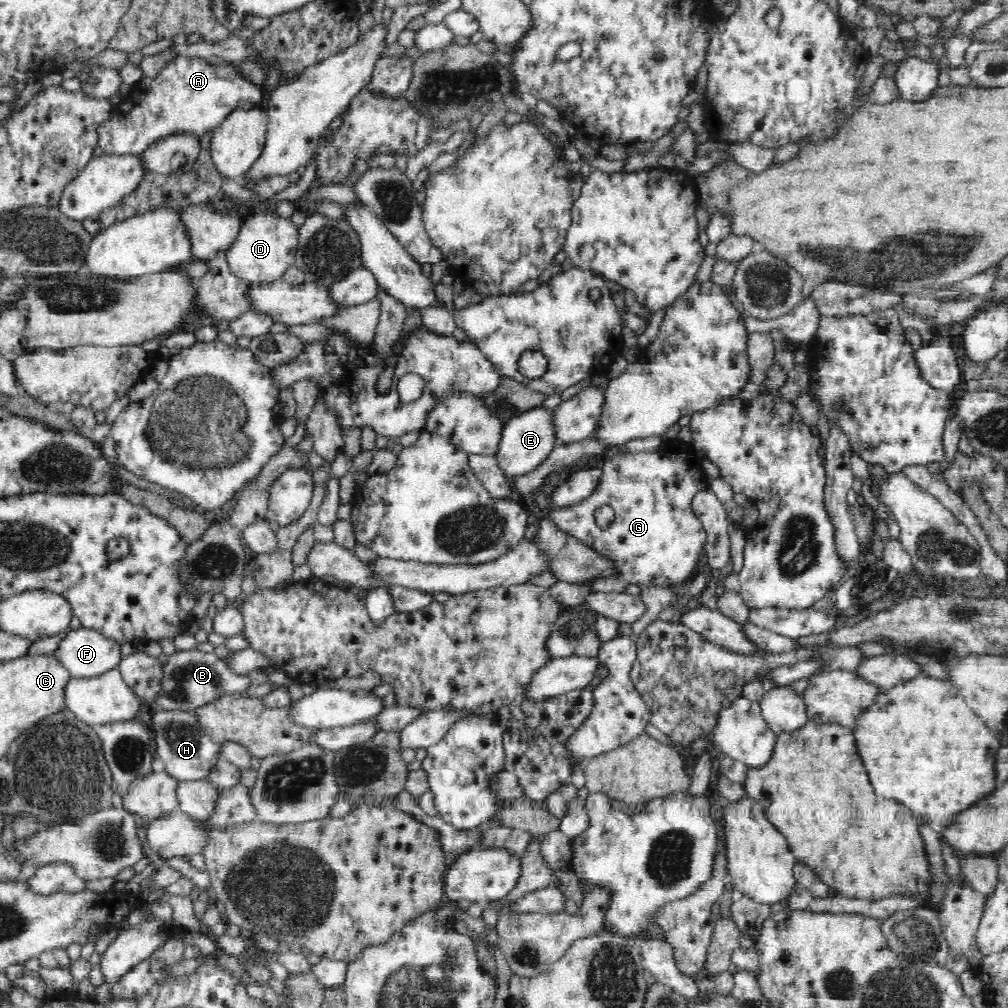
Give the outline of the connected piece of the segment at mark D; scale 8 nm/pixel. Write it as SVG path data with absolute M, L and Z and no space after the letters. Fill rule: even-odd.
M254 213L242 224L237 242L227 252L226 260L232 274L252 284L275 282L296 264L298 247L299 228L292 224L292 220Z

